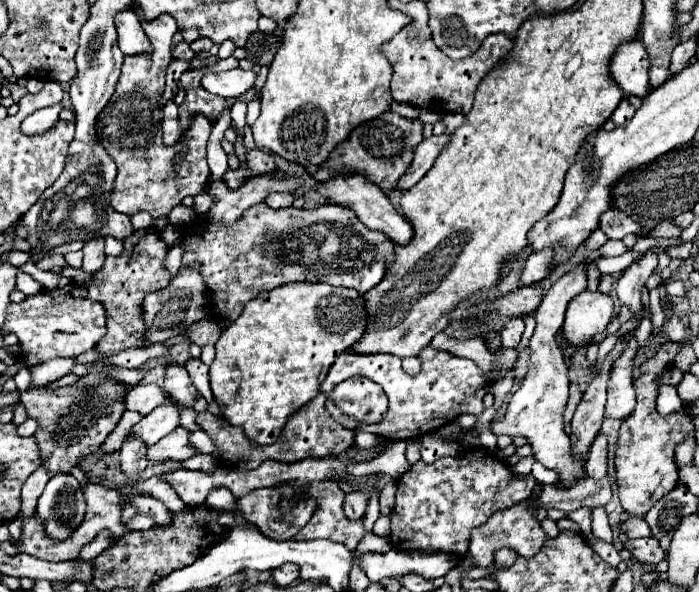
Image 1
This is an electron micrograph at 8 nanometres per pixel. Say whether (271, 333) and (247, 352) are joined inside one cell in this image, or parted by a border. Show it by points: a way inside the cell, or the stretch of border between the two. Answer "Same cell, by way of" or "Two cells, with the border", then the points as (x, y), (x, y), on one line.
Same cell, by way of (250, 339)

